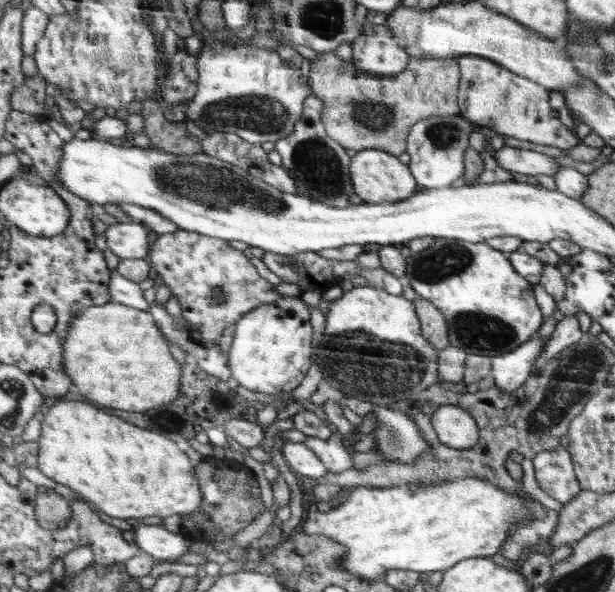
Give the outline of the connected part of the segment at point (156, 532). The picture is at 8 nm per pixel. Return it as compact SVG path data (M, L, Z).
M139 521L132 532L135 534L134 543L139 546L139 549L149 553L155 559L174 561L190 552L190 547L192 547L190 540L185 539L180 533L170 533L163 525L144 525Z

